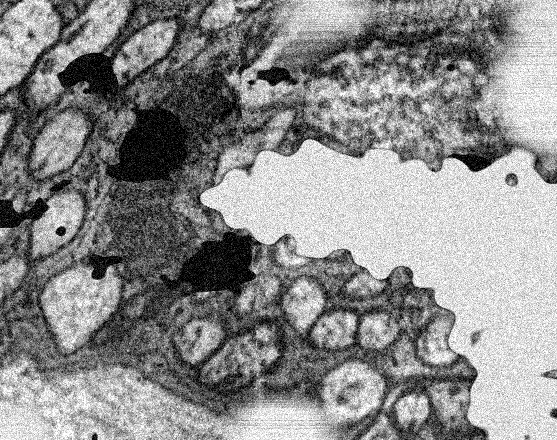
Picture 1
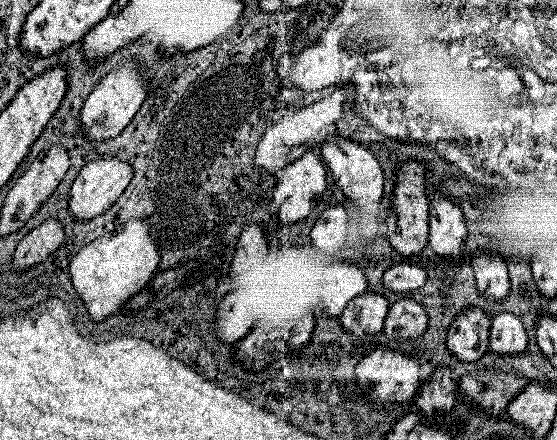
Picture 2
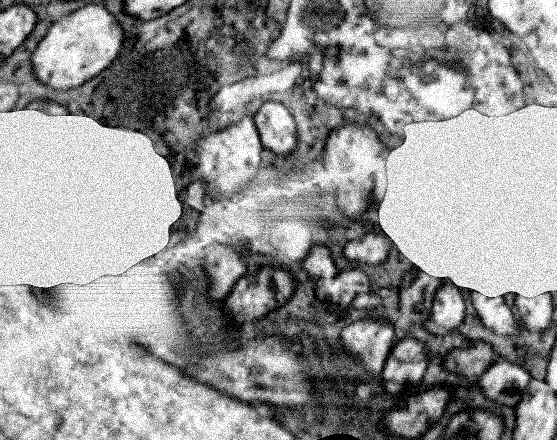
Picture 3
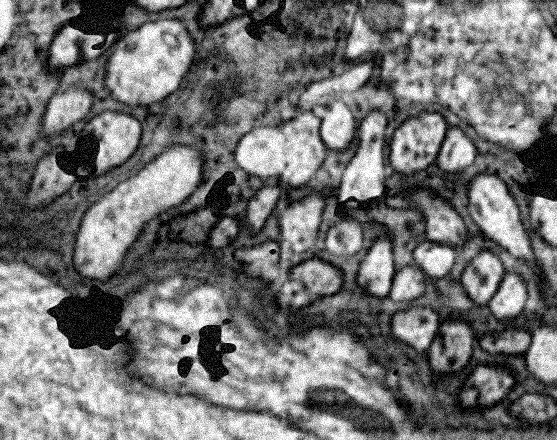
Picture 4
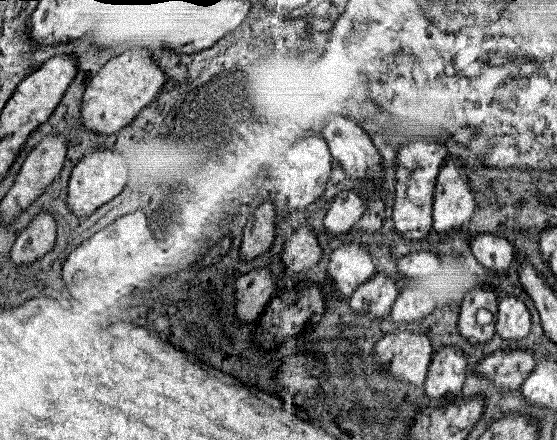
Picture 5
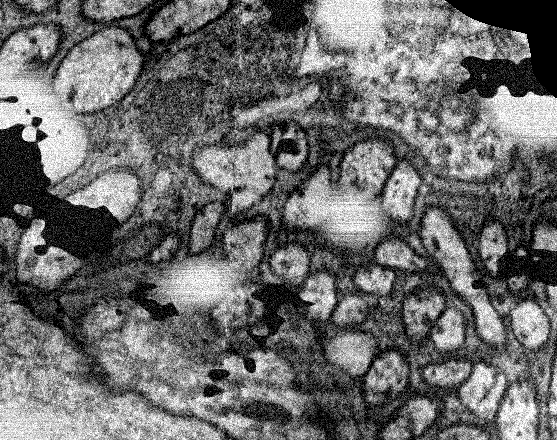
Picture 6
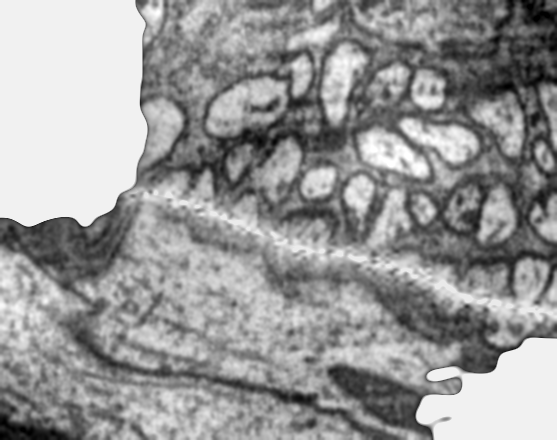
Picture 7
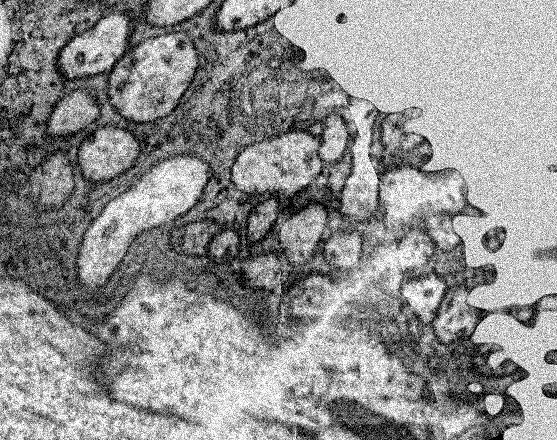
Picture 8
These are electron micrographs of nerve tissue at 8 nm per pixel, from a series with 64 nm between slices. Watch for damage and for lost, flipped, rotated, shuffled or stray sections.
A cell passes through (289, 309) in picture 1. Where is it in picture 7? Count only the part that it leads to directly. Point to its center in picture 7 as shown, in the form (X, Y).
(318, 184)

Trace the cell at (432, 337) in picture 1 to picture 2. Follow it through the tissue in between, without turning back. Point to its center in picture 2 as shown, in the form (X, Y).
(469, 338)

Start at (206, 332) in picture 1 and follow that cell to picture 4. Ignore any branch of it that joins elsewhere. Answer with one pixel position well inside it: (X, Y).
(265, 260)

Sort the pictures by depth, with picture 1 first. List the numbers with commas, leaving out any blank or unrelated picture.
1, 2, 5, 3, 6, 4, 8, 7

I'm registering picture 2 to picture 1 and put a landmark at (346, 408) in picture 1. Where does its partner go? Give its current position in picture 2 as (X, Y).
(368, 404)

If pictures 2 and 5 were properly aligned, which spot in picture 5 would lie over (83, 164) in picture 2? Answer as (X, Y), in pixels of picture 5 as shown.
(77, 171)

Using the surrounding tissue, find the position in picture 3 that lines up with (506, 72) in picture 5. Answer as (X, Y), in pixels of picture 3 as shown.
(440, 75)

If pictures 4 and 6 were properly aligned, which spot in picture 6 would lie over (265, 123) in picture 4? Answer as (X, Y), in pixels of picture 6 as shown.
(217, 132)

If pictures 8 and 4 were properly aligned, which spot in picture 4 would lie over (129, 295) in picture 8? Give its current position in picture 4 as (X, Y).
(132, 274)

